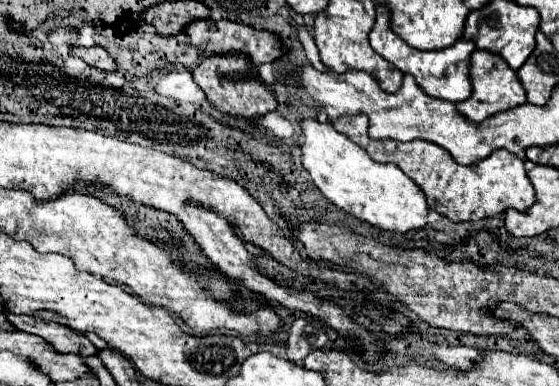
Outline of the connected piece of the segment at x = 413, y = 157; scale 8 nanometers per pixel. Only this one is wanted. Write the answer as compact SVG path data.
M364 114L356 116L340 116L332 120L334 128L348 136L352 142L362 146L374 162L394 162L402 172L406 172L424 192L428 206L438 214L450 218L452 222L466 220L482 220L496 214L502 214L506 208L514 208L526 212L534 204L534 186L528 180L524 160L508 150L496 150L488 158L460 166L454 162L446 150L434 142L426 140L372 140L368 136L368 118Z

